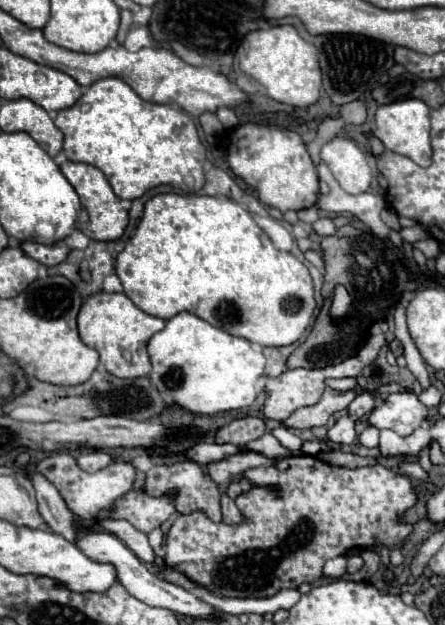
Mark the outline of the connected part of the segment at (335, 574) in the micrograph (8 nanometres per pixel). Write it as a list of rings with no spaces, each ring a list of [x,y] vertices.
[[[335,557],[335,559],[329,559],[323,567],[323,575],[327,577],[333,577],[333,579],[339,579],[343,573],[345,573],[345,565],[347,565],[347,559],[345,557]]]

